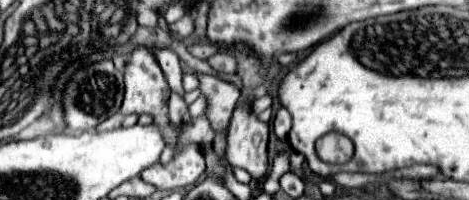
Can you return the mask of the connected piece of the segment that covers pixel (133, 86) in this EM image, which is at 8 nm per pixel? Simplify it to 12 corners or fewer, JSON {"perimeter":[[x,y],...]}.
{"perimeter":[[147,47],[125,63],[121,111],[149,113],[167,145],[177,129],[167,119],[171,89]]}

